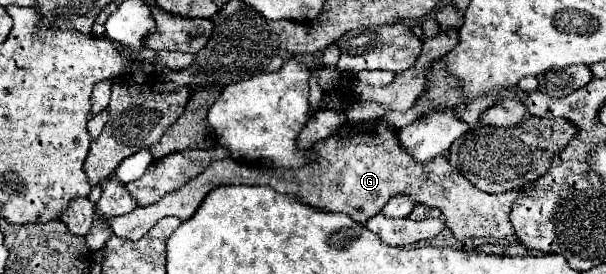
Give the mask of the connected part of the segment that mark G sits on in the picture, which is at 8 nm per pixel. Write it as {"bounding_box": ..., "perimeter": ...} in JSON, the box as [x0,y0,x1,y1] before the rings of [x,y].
{"bounding_box":[110,120,524,240],"perimeter":[[[382,120],[360,122],[360,124],[344,124],[334,136],[320,140],[316,146],[318,160],[316,164],[304,166],[300,170],[274,170],[274,168],[254,168],[248,164],[234,162],[232,158],[222,158],[212,162],[208,170],[198,174],[198,178],[190,180],[176,192],[166,194],[162,200],[150,206],[138,206],[130,214],[118,216],[110,222],[110,228],[116,236],[124,240],[140,240],[158,220],[164,216],[176,216],[180,220],[188,220],[194,216],[204,196],[222,184],[254,184],[254,186],[270,186],[282,194],[294,194],[304,204],[326,210],[326,212],[342,212],[348,214],[354,222],[366,222],[370,216],[382,212],[386,202],[396,194],[410,194],[416,202],[434,206],[442,210],[444,222],[448,230],[458,238],[496,238],[496,240],[516,240],[514,228],[510,226],[510,210],[512,202],[522,196],[524,190],[504,192],[504,194],[486,194],[472,186],[456,168],[448,164],[446,158],[434,158],[432,162],[420,166],[412,160],[404,148],[398,144],[394,130],[384,126]]]}

